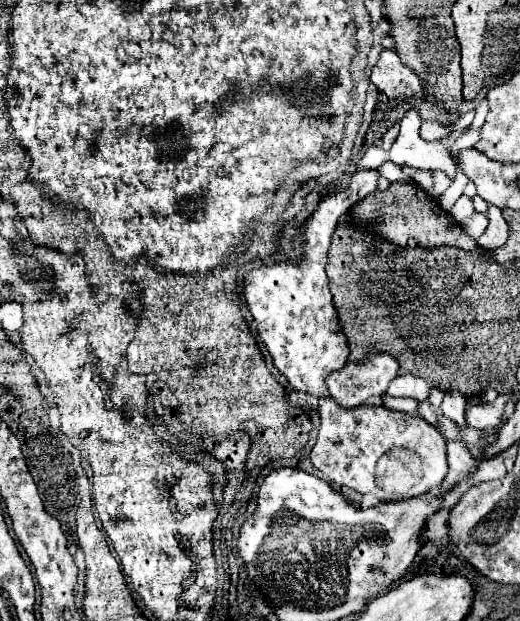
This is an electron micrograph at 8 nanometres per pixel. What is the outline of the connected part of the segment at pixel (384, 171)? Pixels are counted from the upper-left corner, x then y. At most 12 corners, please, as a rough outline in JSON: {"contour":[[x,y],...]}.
{"contour":[[393,162],[379,166],[379,174],[389,182],[413,182]]}

